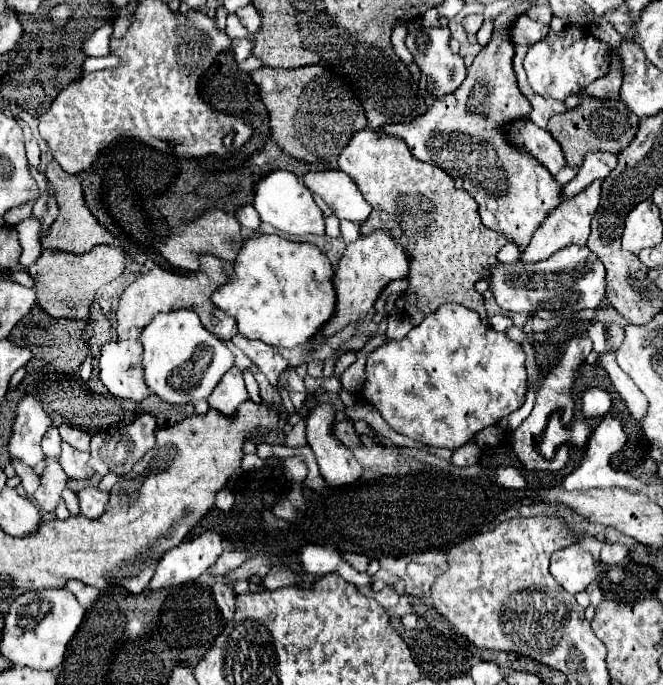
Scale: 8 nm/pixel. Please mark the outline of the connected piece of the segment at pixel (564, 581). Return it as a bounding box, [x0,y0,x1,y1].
[551,545,623,595]

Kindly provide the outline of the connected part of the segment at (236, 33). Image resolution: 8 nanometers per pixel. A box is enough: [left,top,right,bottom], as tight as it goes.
[225,13,249,39]

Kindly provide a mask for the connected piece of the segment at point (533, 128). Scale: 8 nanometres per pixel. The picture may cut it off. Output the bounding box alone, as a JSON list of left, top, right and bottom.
[509,121,565,175]

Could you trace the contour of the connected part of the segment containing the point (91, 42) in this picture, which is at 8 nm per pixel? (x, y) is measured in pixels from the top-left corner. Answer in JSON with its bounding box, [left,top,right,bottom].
[83,21,113,57]

